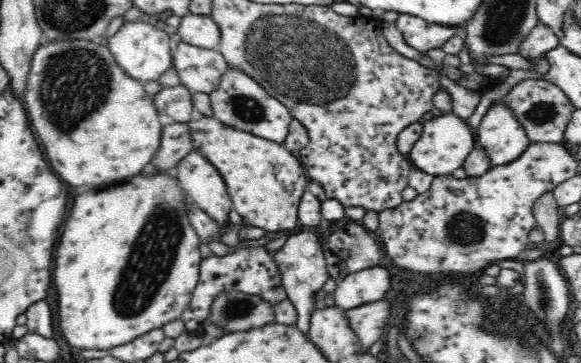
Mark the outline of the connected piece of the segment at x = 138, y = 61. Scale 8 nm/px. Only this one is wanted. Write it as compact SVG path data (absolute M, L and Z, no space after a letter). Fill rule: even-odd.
M126 21L113 36L108 38L107 46L111 49L115 61L127 72L127 75L142 83L157 80L173 65L171 34L167 33L163 25L149 24L145 21Z

